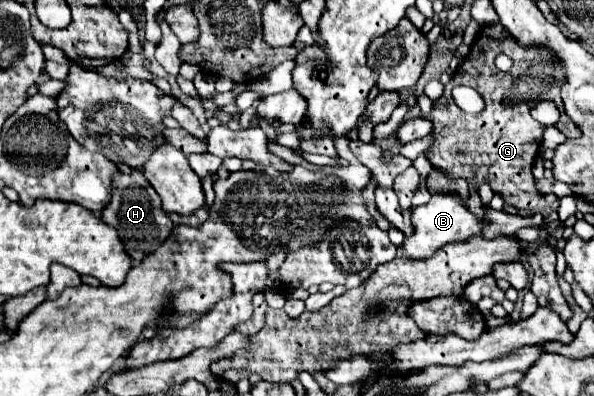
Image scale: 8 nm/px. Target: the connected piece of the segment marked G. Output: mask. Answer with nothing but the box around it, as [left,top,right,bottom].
[426,24,562,212]

